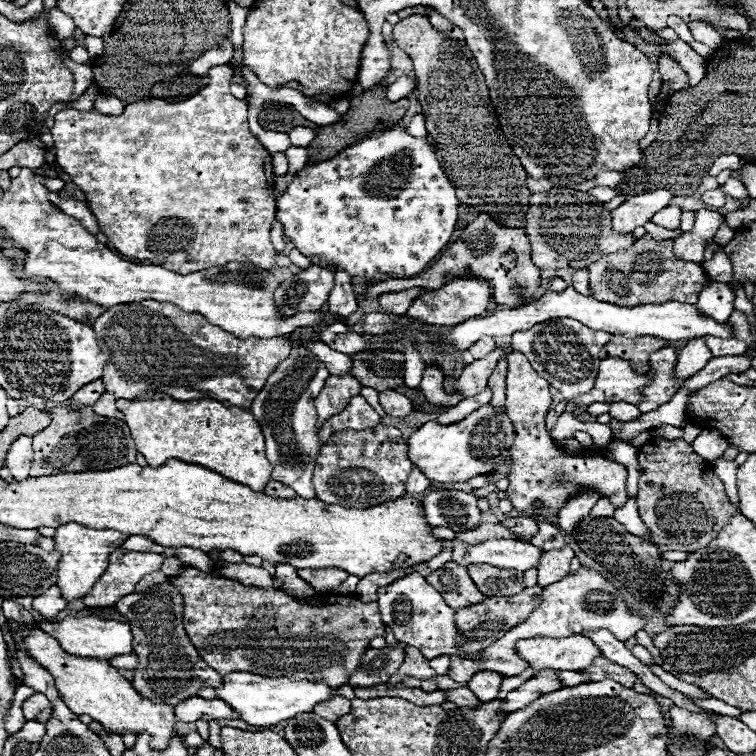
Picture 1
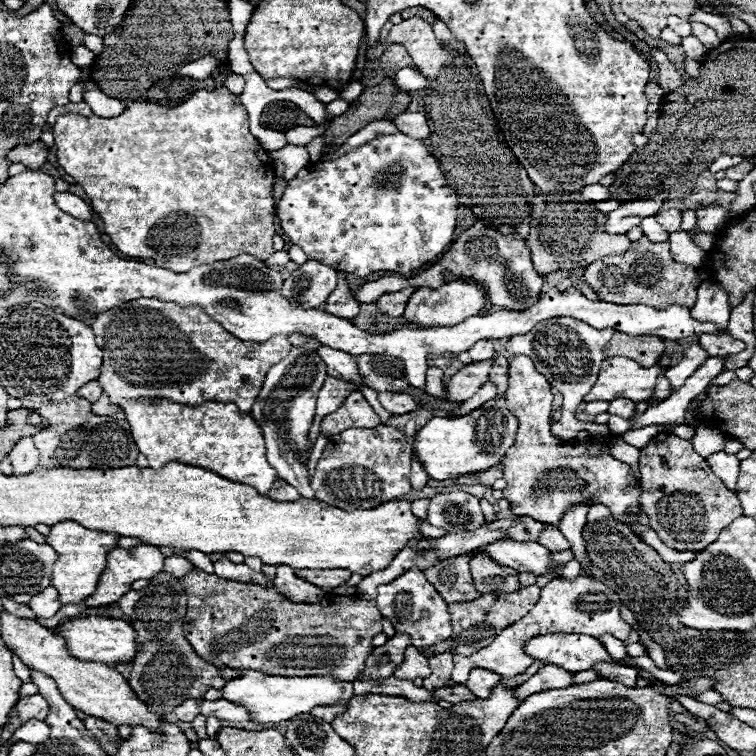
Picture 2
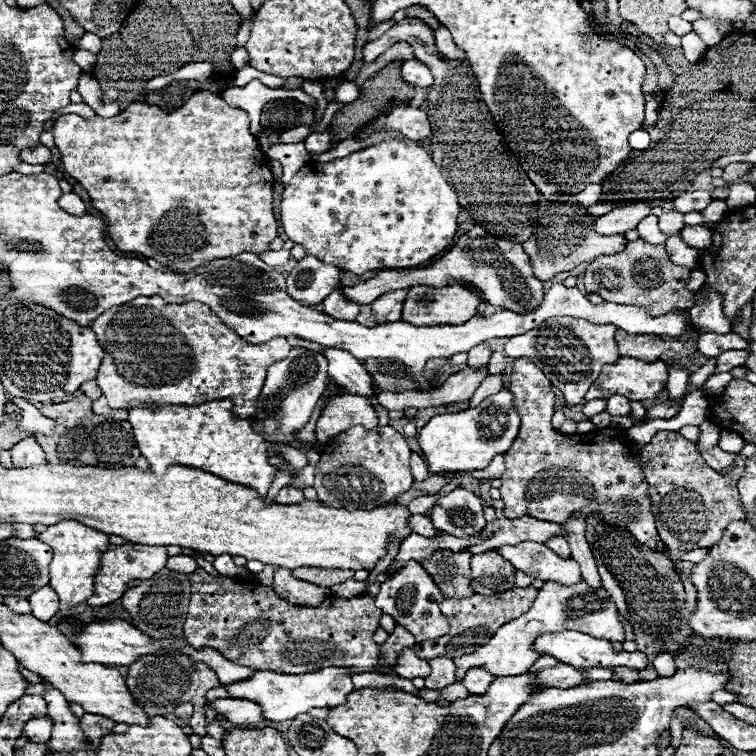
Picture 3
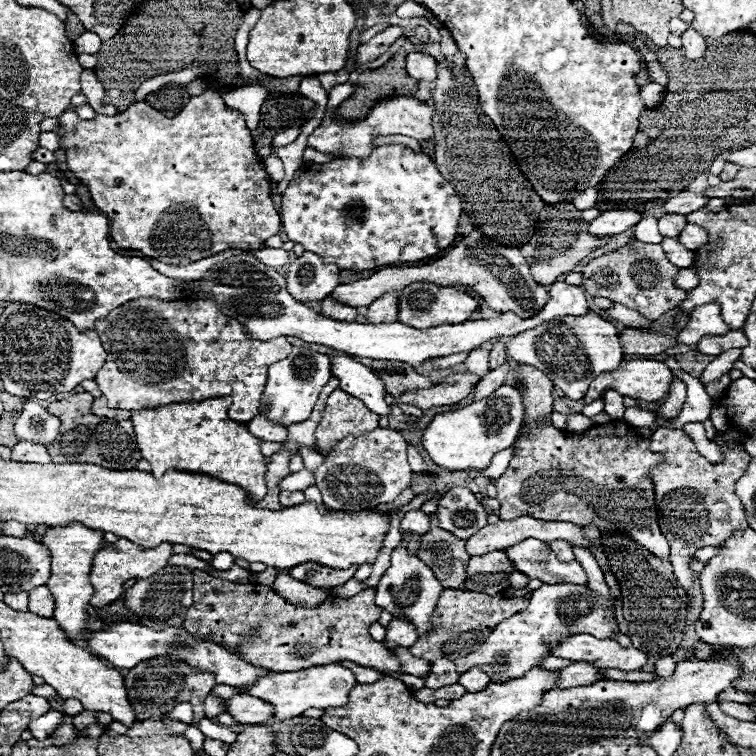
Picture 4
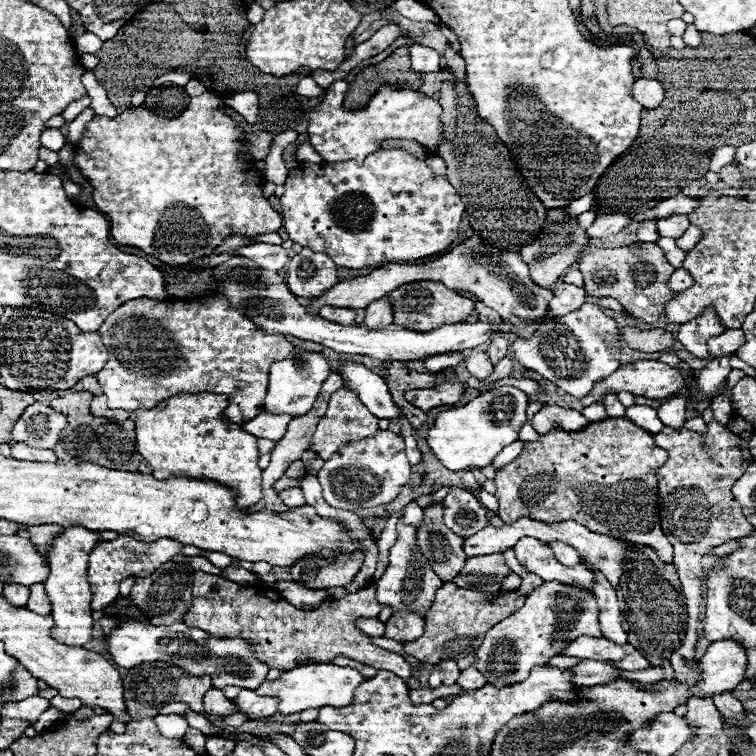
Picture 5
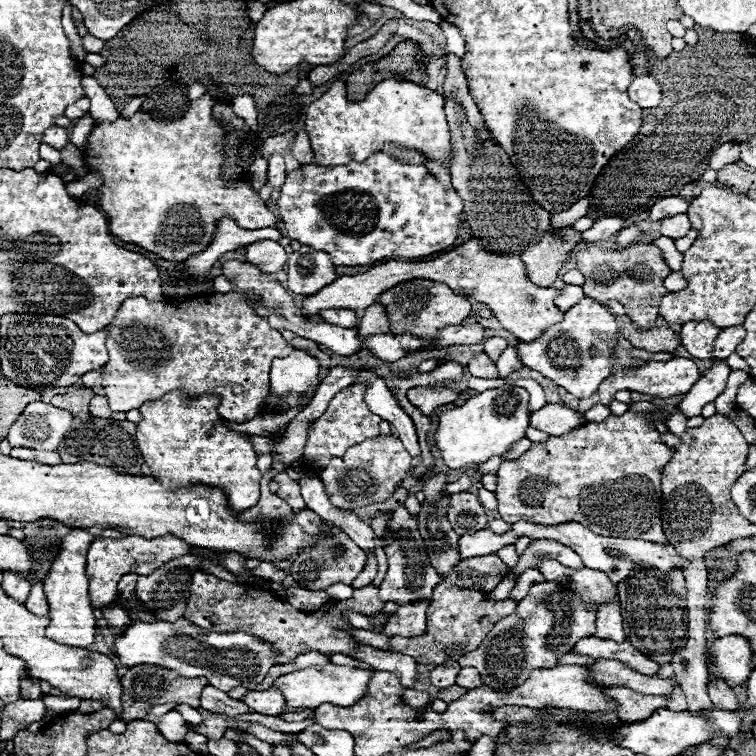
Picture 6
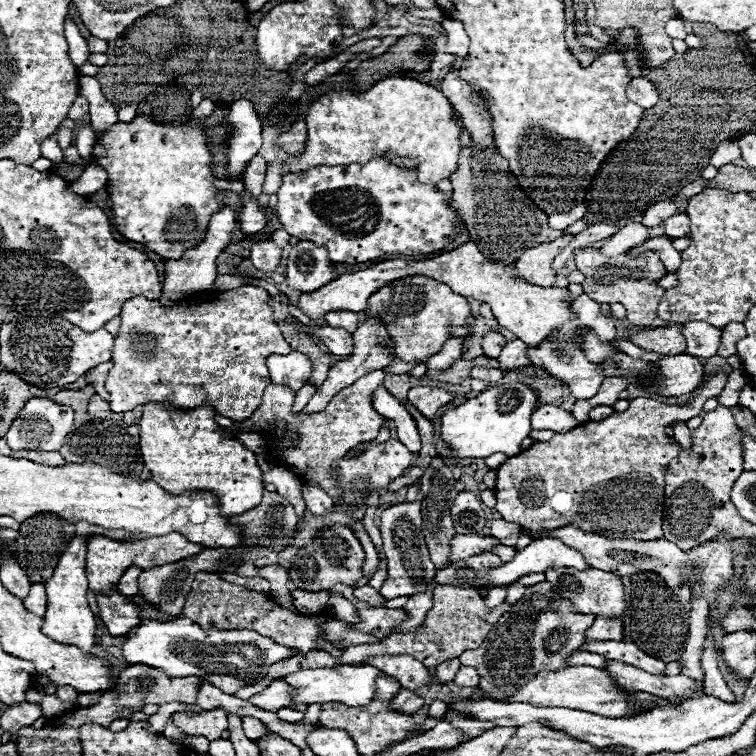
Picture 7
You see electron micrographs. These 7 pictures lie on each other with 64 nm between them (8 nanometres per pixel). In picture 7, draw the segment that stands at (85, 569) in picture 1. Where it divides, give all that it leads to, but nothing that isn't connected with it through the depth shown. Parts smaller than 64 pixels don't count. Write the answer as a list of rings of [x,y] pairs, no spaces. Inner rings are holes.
[[[72,536],[68,542],[68,548],[64,550],[64,556],[60,556],[52,578],[46,582],[46,594],[48,594],[48,610],[44,616],[42,632],[62,644],[78,646],[82,652],[90,652],[94,646],[96,636],[96,618],[90,610],[86,592],[88,592],[88,580],[86,580],[86,540],[88,536]]]

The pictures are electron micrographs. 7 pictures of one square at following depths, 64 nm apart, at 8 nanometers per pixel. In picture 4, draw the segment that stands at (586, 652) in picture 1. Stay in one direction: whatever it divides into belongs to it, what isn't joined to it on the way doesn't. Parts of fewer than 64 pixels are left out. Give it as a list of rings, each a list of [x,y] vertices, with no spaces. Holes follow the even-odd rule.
[[[572,634],[560,640],[550,652],[572,662],[588,662],[598,668],[620,668],[626,672],[640,670],[646,664],[646,654],[636,648],[622,648],[616,640],[598,640],[590,634]]]

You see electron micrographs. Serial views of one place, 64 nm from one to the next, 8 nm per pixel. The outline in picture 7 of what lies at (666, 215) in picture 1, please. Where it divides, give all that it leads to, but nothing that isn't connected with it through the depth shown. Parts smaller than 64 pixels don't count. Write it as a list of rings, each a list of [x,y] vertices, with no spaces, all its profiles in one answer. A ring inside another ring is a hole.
[[[684,212],[670,216],[668,220],[664,220],[664,234],[668,238],[672,236],[688,236],[688,228],[690,228],[690,220]]]

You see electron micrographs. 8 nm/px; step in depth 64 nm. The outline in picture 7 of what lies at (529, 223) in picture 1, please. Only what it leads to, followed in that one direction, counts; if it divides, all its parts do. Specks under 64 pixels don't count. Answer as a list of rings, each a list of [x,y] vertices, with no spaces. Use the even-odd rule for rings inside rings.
[[[564,232],[564,236],[552,240],[552,242],[544,242],[538,244],[534,248],[528,248],[518,260],[516,260],[516,272],[522,280],[532,282],[536,286],[548,288],[554,284],[554,276],[556,272],[552,272],[552,260],[554,256],[558,256],[572,240],[574,234]]]

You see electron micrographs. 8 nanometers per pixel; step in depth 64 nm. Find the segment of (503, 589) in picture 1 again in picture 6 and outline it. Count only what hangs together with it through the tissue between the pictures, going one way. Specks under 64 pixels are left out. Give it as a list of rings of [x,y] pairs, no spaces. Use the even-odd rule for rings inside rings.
[[[488,554],[462,560],[454,568],[454,572],[444,576],[442,580],[454,582],[458,588],[492,592],[502,582],[504,572],[508,572],[508,566],[496,554]]]

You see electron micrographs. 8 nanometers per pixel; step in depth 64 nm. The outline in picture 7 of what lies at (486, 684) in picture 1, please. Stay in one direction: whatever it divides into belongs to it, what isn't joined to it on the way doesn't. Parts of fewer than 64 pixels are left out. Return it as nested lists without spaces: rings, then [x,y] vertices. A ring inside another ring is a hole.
[[[462,666],[454,678],[454,682],[458,686],[468,686],[468,688],[476,688],[478,686],[478,672],[472,666]]]

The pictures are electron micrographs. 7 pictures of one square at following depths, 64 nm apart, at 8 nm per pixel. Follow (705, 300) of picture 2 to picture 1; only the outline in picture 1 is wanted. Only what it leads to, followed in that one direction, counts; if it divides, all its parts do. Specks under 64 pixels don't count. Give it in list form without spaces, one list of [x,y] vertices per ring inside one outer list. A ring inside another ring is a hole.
[[[710,282],[700,292],[696,306],[702,314],[712,316],[718,322],[726,322],[734,310],[734,290],[724,282]]]

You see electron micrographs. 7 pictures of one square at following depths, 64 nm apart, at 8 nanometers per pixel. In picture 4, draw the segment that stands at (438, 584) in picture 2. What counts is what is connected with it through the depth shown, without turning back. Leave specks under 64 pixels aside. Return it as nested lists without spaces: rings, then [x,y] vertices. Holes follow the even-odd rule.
[[[436,514],[430,516],[430,532],[420,536],[422,538],[422,548],[418,552],[420,560],[424,560],[434,576],[440,580],[444,588],[464,588],[466,580],[466,570],[468,570],[468,560],[470,554],[464,550],[466,540],[456,538],[454,534],[438,528],[438,518]]]

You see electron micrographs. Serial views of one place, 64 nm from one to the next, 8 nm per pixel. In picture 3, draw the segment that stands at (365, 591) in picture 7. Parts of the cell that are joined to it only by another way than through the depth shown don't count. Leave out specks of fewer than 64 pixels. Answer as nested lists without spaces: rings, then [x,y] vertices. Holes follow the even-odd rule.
[[[202,568],[188,574],[190,592],[204,598],[190,598],[190,608],[184,622],[184,636],[192,648],[216,648],[234,664],[246,668],[268,668],[272,672],[316,672],[326,666],[338,666],[352,672],[366,672],[378,666],[378,644],[372,640],[374,632],[380,626],[380,608],[374,606],[374,598],[356,596],[356,598],[336,598],[328,596],[320,606],[300,606],[284,602],[272,586],[262,586],[258,582],[240,582],[234,578],[210,576]],[[254,648],[254,652],[226,652]]]

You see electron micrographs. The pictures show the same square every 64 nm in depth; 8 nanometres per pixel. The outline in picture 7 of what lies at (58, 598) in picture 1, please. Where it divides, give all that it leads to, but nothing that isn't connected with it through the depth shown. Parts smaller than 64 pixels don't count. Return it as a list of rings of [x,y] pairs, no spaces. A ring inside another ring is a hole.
[[[32,584],[30,594],[24,600],[24,606],[28,608],[28,612],[32,612],[36,616],[44,616],[46,614],[46,592],[44,592],[44,584]]]

